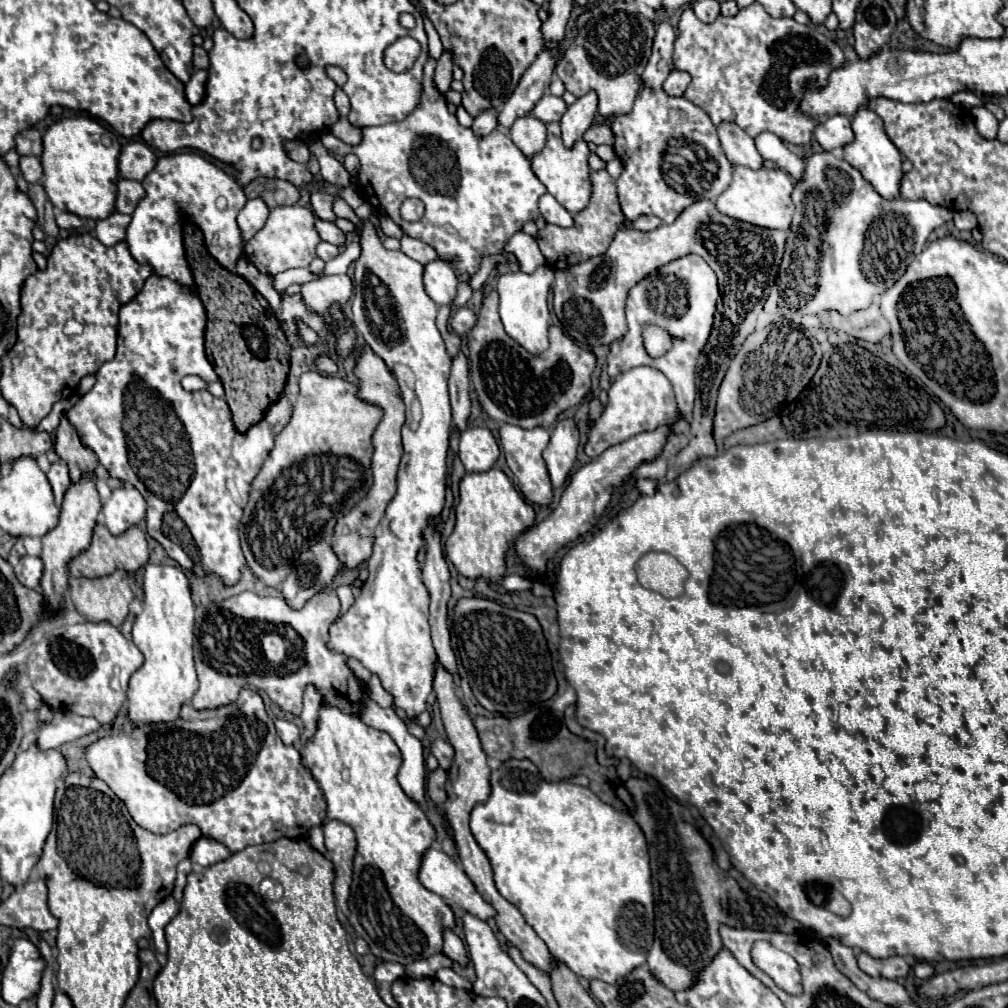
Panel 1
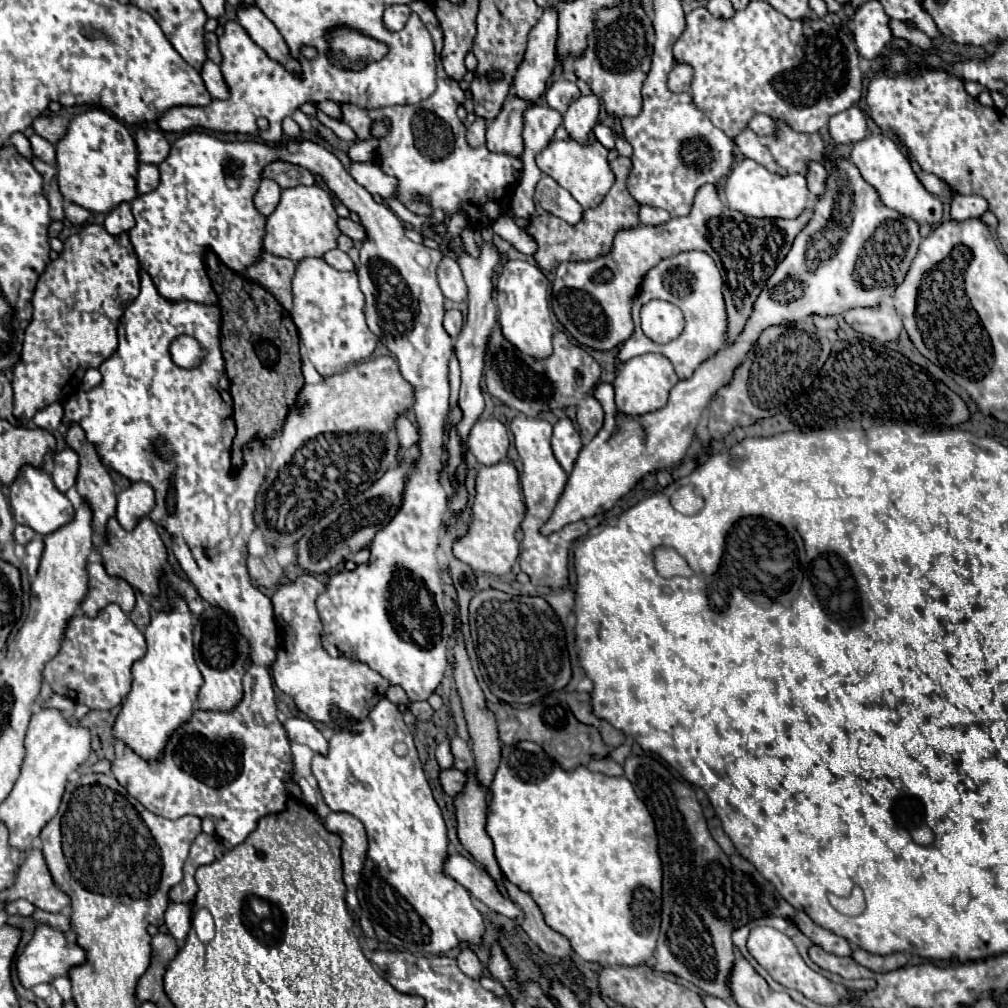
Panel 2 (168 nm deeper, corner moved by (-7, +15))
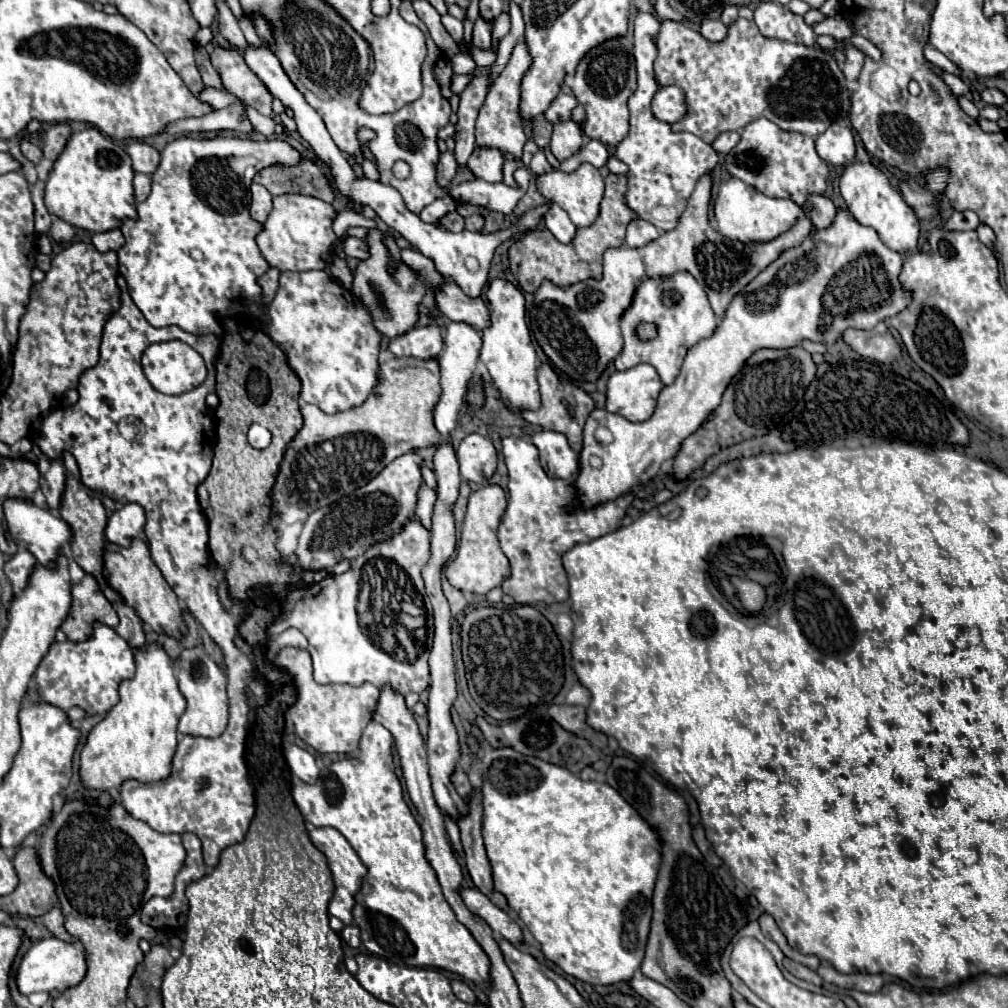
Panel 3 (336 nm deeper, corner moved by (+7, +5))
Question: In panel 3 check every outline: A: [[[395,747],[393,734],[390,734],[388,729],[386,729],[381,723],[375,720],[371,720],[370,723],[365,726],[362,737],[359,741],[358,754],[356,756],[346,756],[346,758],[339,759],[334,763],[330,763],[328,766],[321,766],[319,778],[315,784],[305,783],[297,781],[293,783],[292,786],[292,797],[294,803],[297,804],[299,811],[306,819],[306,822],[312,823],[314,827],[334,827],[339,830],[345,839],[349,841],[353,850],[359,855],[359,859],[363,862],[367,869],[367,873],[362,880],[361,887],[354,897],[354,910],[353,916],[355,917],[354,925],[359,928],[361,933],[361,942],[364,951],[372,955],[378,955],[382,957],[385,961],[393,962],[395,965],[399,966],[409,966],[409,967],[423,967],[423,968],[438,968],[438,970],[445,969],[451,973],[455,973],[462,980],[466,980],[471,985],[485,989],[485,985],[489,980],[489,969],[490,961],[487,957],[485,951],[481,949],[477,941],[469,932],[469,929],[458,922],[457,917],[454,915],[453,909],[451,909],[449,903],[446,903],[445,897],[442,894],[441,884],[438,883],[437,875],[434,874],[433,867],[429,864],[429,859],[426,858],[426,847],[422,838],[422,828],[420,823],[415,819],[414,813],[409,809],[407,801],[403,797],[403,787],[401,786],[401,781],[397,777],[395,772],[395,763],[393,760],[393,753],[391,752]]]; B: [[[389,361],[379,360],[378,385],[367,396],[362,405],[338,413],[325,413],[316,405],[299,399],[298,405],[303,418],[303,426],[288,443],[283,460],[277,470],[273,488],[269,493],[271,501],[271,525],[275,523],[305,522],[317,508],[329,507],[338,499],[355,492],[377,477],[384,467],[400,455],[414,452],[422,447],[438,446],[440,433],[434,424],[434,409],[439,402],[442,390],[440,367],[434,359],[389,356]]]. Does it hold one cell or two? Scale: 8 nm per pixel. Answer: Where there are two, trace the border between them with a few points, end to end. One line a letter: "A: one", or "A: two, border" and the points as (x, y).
A: one
B: one

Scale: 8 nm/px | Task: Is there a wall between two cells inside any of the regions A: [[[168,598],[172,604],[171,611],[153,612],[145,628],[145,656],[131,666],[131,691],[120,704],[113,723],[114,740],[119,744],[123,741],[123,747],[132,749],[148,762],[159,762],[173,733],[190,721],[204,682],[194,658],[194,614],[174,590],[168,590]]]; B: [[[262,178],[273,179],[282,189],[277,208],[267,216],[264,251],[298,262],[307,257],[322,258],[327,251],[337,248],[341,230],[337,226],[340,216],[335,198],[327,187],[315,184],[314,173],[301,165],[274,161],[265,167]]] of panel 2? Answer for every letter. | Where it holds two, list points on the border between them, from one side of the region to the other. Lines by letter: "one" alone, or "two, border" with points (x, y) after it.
A: one
B: two, border (314, 184), (297, 184), (282, 190)

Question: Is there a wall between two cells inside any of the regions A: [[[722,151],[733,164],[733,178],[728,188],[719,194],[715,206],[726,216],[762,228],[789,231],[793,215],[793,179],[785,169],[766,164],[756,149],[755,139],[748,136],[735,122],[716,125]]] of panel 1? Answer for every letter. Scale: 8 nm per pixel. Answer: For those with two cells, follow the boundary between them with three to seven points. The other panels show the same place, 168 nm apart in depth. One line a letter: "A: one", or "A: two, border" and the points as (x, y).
A: two, border (765, 163), (756, 168), (738, 164), (733, 165)

